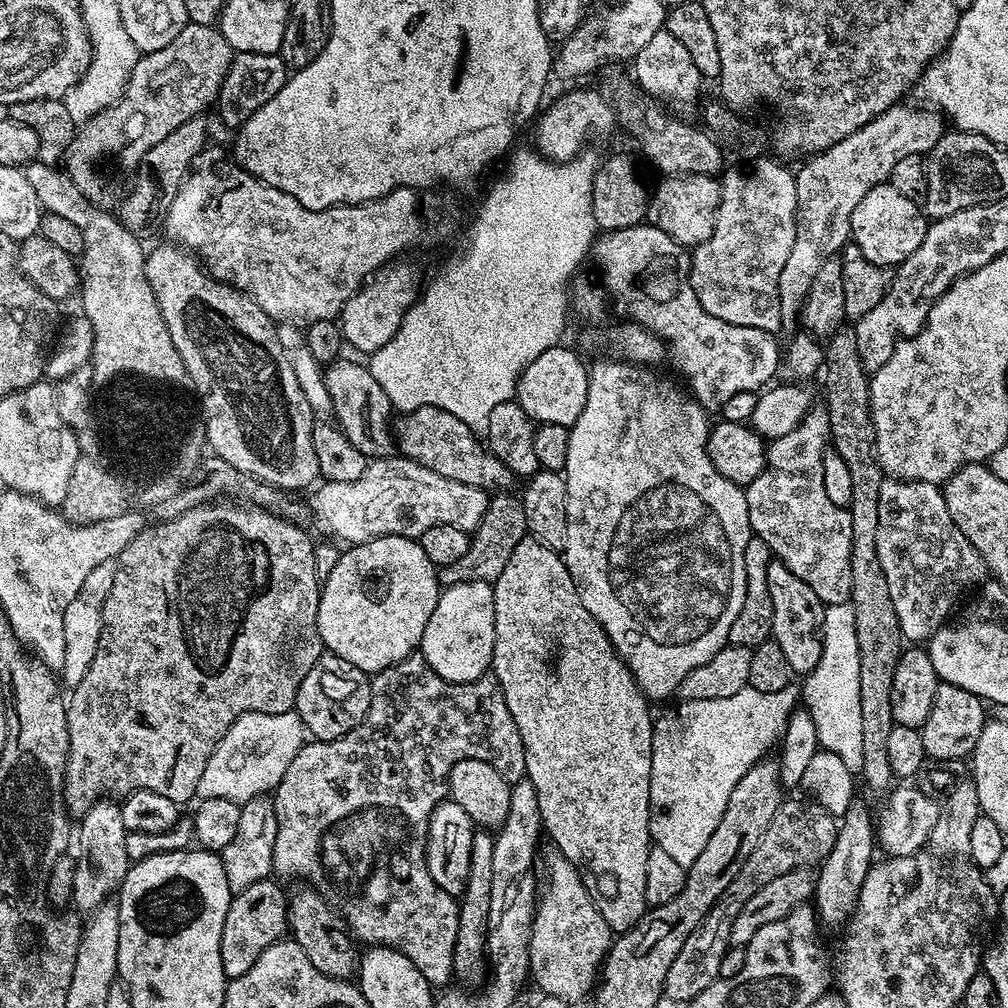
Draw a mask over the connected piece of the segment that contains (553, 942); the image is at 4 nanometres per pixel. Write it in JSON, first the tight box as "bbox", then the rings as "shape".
{"bbox":[528,854,614,1005],"shape":[[[552,854],[548,860],[548,889],[541,891],[536,906],[536,917],[532,919],[532,940],[528,944],[528,967],[531,979],[536,980],[539,990],[545,996],[553,996],[575,1005],[584,995],[591,993],[598,973],[604,963],[604,957],[612,946],[614,933],[606,926],[606,918],[598,914],[598,906],[590,898],[578,870],[566,857]]]}

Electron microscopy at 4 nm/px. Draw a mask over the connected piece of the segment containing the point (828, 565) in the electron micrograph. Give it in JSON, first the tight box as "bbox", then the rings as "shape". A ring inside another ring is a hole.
{"bbox":[744,406,852,606],"shape":[[[813,406],[805,414],[802,422],[790,434],[783,438],[771,441],[766,448],[766,463],[762,474],[754,478],[744,488],[744,497],[748,507],[748,521],[753,533],[766,546],[770,546],[773,557],[786,565],[818,598],[825,606],[830,604],[847,604],[852,599],[850,586],[850,514],[847,508],[834,506],[826,494],[825,479],[822,478],[822,458],[830,450],[830,422],[828,410],[823,406]]]}

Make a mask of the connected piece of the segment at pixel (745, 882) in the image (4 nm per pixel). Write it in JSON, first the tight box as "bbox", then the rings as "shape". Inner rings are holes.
{"bbox":[662,799,837,1006],"shape":[[[785,799],[778,806],[770,826],[766,826],[766,834],[762,834],[758,846],[754,846],[742,870],[738,870],[734,882],[726,886],[725,892],[714,902],[704,921],[683,943],[682,950],[666,973],[662,995],[665,1001],[677,1000],[680,1006],[687,1005],[689,1000],[702,994],[706,986],[720,979],[722,954],[726,954],[730,946],[730,930],[734,918],[738,918],[738,910],[742,910],[742,906],[746,906],[746,902],[754,898],[754,894],[758,894],[766,882],[778,878],[778,874],[790,874],[790,870],[795,868],[819,865],[821,860],[828,857],[836,841],[837,817],[831,816],[821,804],[804,800]]]}

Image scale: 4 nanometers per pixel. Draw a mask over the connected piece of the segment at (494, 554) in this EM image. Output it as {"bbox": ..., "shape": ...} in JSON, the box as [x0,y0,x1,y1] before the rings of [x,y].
{"bbox":[439,490,528,585],"shape":[[[501,490],[489,499],[486,512],[480,525],[471,533],[466,554],[458,558],[450,566],[439,569],[441,585],[461,584],[462,582],[486,582],[492,584],[502,574],[510,554],[514,554],[514,546],[522,542],[522,538],[528,535],[526,526],[526,514],[524,513],[524,501],[519,495],[511,496],[508,490]]]}

